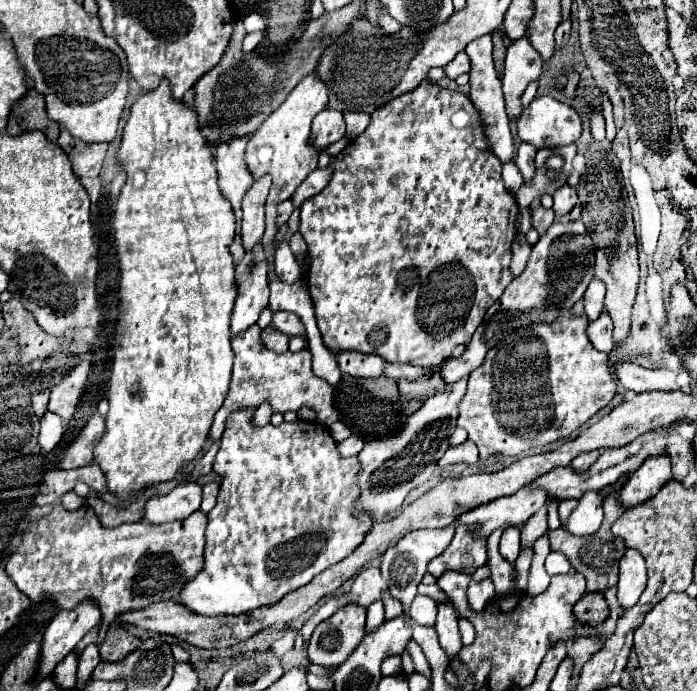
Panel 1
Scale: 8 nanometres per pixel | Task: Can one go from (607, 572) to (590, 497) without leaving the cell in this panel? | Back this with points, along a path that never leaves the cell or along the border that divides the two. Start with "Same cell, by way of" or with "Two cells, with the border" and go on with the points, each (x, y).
Two cells, with the border (564, 527), (571, 534), (577, 536), (591, 535), (597, 532), (604, 518), (602, 499)

